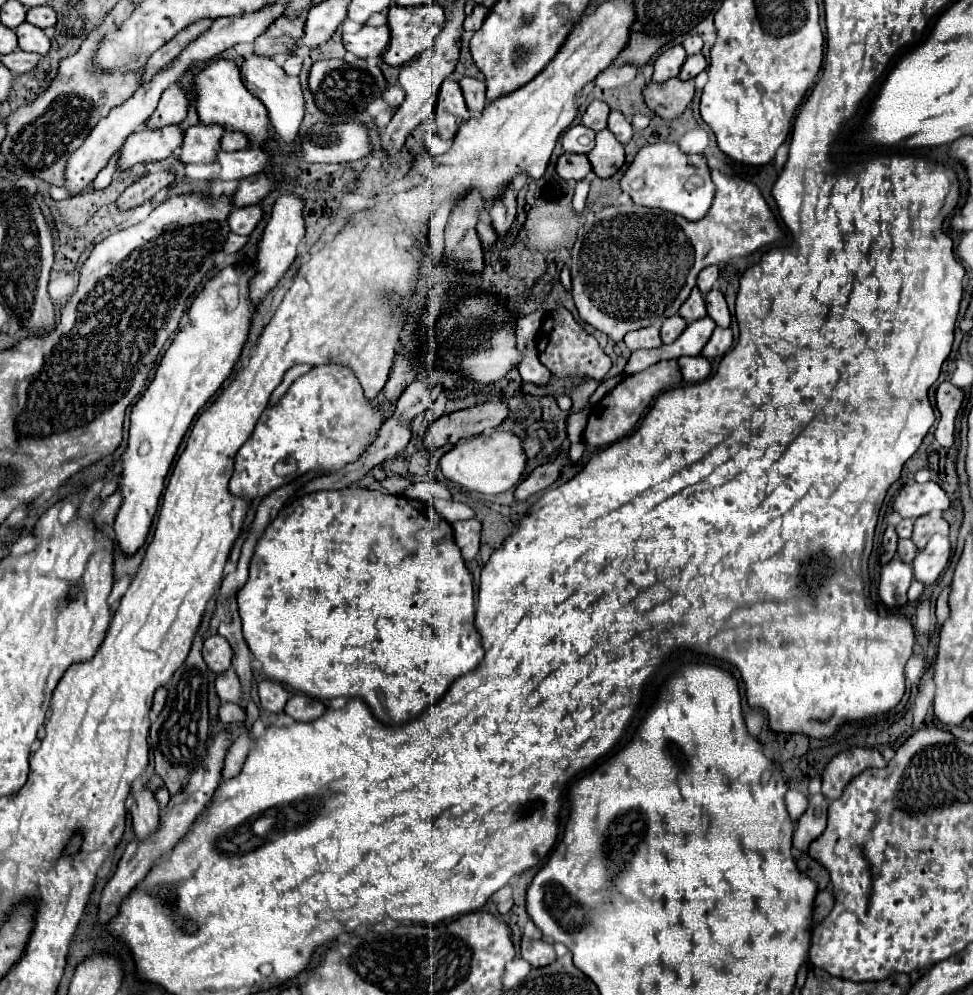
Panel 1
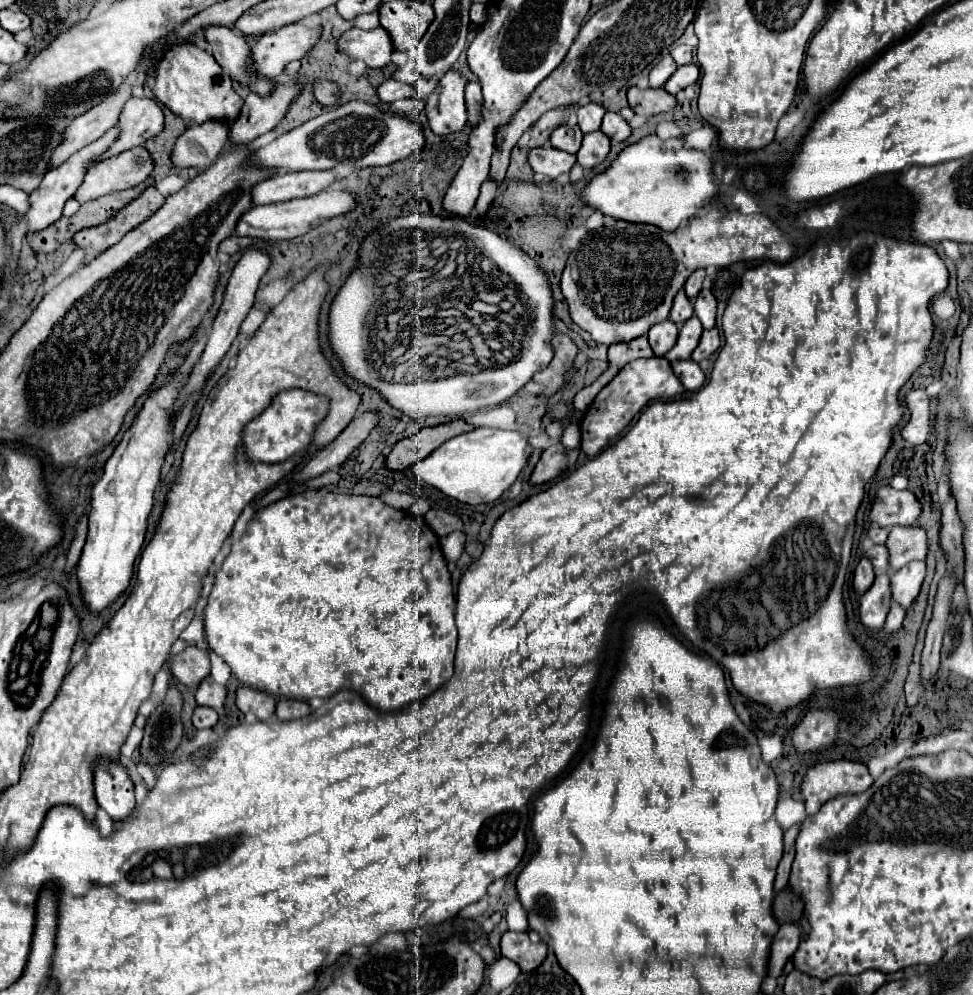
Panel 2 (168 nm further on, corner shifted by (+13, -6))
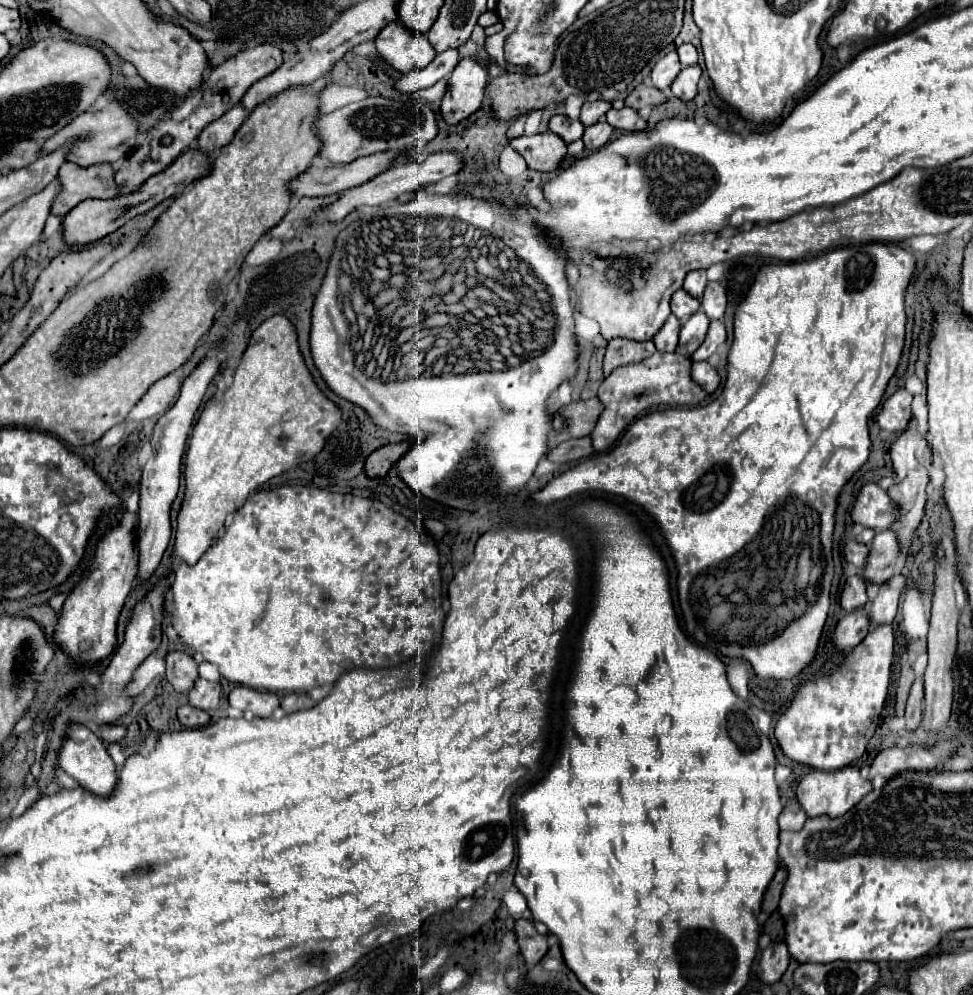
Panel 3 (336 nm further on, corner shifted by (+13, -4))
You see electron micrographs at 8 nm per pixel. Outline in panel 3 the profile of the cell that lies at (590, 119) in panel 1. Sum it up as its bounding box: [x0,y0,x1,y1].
[580,100,612,126]

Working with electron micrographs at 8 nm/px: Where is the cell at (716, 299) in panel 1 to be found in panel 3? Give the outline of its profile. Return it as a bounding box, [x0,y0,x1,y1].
[700,282,726,320]

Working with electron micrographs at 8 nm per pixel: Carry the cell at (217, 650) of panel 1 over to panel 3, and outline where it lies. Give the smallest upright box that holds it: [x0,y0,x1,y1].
[166,650,198,692]

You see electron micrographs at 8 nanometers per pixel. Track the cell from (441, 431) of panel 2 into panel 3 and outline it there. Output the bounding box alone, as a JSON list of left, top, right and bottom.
[366,442,412,478]

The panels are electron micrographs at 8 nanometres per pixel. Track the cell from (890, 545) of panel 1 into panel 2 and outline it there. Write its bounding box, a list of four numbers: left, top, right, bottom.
[852,558,874,594]

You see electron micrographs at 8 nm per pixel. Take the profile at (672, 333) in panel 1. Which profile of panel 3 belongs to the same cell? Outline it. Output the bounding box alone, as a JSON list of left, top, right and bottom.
[654,314,680,352]

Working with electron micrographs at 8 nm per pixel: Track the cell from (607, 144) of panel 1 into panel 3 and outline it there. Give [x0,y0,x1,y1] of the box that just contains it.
[582,122,612,152]

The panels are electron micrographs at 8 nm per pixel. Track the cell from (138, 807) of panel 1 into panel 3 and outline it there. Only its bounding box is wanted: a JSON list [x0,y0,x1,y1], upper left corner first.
[58,724,118,798]

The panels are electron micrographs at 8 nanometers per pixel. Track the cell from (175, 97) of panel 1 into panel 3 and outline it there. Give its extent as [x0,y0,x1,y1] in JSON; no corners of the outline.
[42,100,138,166]

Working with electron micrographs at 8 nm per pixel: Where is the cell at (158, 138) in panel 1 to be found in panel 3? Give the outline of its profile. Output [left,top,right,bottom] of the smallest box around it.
[52,162,122,216]

